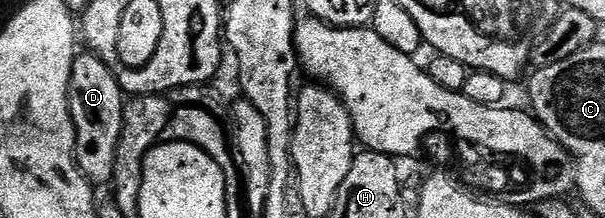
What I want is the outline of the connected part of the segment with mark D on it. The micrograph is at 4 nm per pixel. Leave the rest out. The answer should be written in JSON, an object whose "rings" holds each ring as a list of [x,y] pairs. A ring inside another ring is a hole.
{"rings":[[[92,52],[78,53],[73,60],[69,81],[69,115],[77,137],[75,157],[81,174],[94,187],[112,183],[116,150],[124,122],[126,99],[121,85],[101,59]]]}

